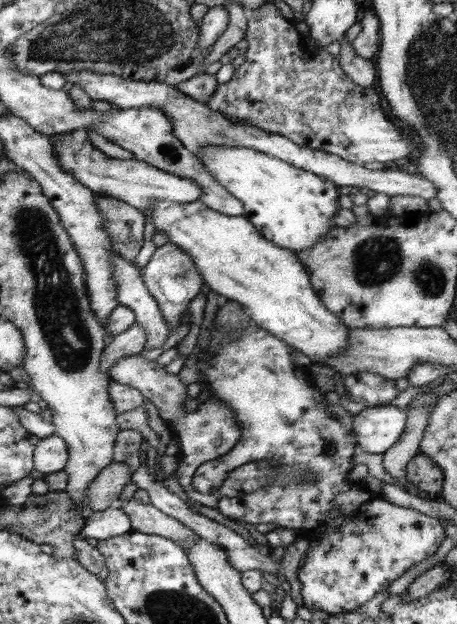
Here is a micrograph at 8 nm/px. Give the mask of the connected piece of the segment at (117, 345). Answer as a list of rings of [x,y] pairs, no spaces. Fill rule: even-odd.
[[[139,325],[131,326],[122,334],[113,336],[113,339],[106,343],[106,347],[101,355],[100,367],[104,373],[108,374],[111,364],[117,362],[125,355],[139,354],[144,351],[147,334]]]

